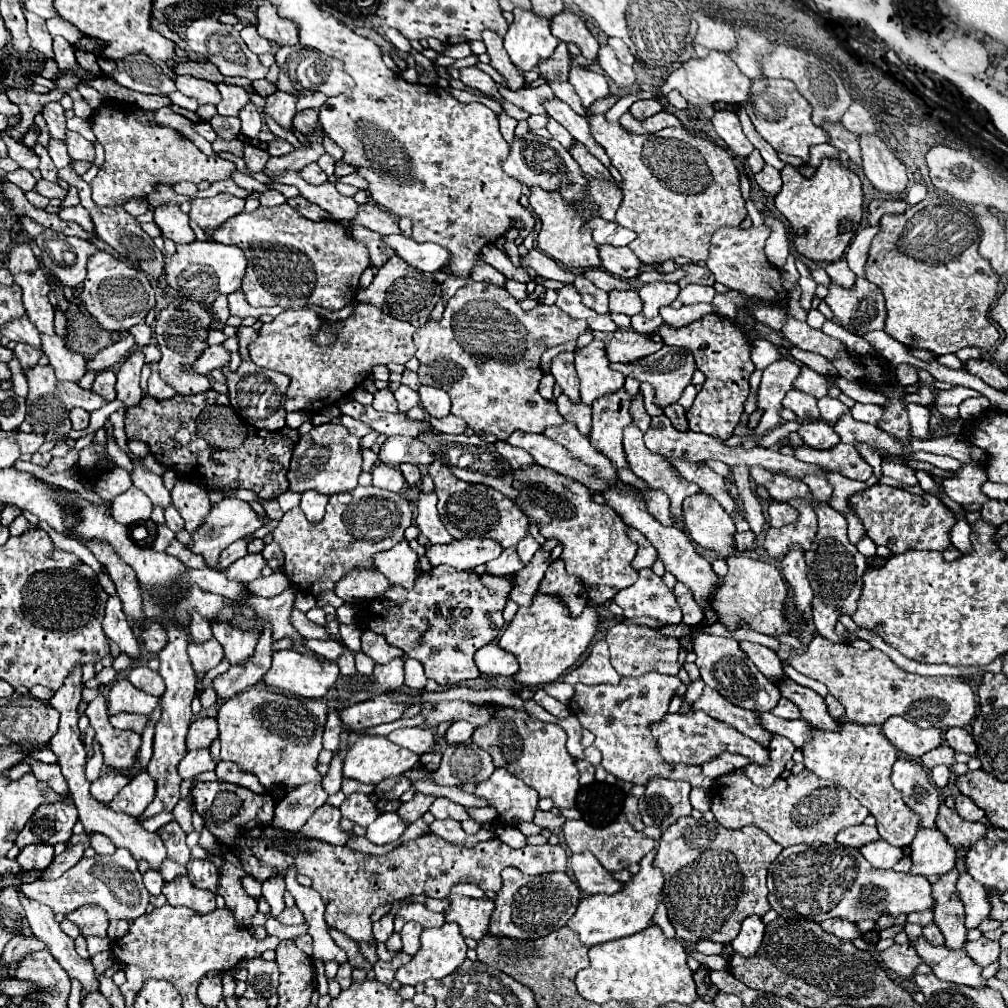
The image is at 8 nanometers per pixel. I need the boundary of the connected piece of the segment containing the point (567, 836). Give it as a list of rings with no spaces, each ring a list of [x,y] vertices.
[[[618,816],[612,824],[604,826],[604,828],[594,828],[590,826],[586,820],[566,820],[564,828],[564,840],[566,840],[566,846],[572,854],[582,854],[582,852],[592,852],[598,862],[610,870],[610,872],[616,872],[616,870],[622,870],[622,868],[628,868],[630,864],[636,864],[642,860],[642,856],[646,856],[652,848],[656,848],[656,840],[648,838],[644,832],[636,832],[624,816]]]

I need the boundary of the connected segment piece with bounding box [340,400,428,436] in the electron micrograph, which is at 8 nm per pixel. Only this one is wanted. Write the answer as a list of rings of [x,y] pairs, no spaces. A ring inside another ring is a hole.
[[[356,400],[350,402],[342,402],[340,410],[364,424],[368,424],[372,430],[386,434],[386,436],[394,436],[394,434],[402,434],[402,436],[418,436],[422,432],[428,430],[428,426],[424,422],[416,422],[410,420],[404,414],[386,414],[386,412],[378,412],[372,406],[362,406]]]

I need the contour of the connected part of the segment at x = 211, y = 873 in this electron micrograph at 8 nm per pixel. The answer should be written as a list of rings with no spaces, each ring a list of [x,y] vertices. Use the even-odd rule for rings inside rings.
[[[192,858],[188,862],[188,878],[190,882],[200,888],[200,890],[210,890],[210,892],[218,892],[218,884],[220,884],[220,876],[218,876],[218,868],[208,862],[208,860],[196,860]]]

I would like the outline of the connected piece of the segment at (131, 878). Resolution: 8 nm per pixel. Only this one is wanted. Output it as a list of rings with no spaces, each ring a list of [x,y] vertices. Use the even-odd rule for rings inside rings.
[[[118,848],[114,854],[106,854],[106,856],[96,854],[92,858],[82,858],[64,876],[60,876],[56,880],[48,880],[48,882],[36,880],[30,884],[22,884],[20,892],[30,900],[50,906],[54,910],[54,914],[64,914],[64,916],[78,910],[80,906],[96,904],[106,910],[110,920],[114,920],[114,918],[136,920],[138,916],[142,916],[146,912],[148,898],[150,898],[148,890],[144,888],[142,874],[138,872],[136,860],[130,856],[130,852],[126,848]]]

